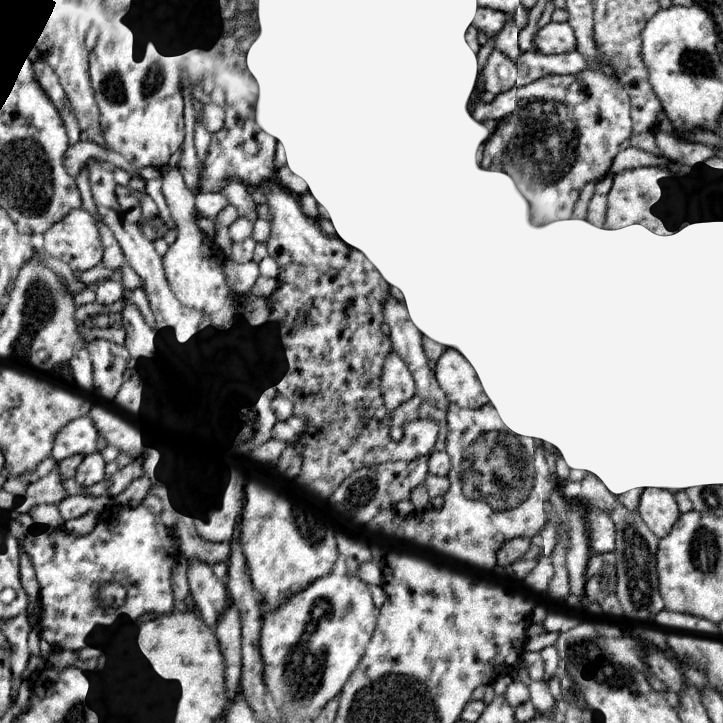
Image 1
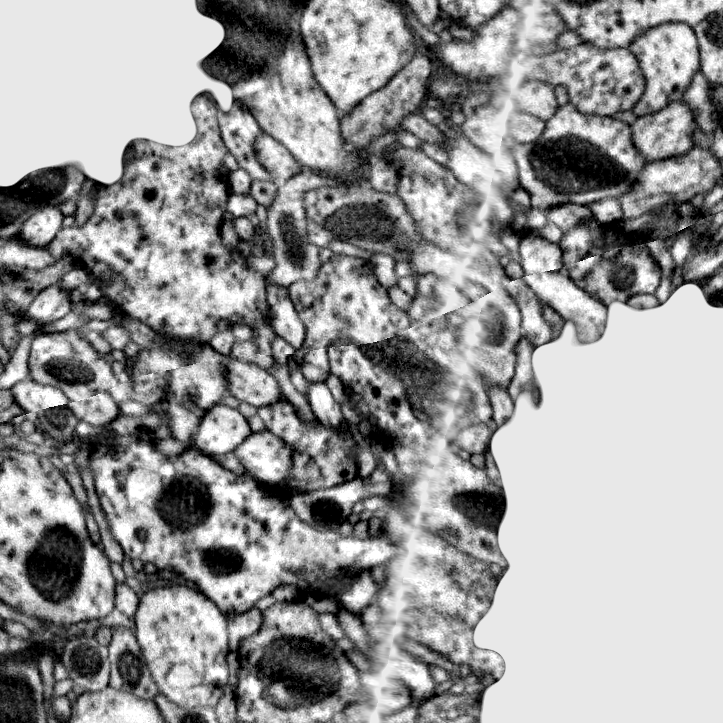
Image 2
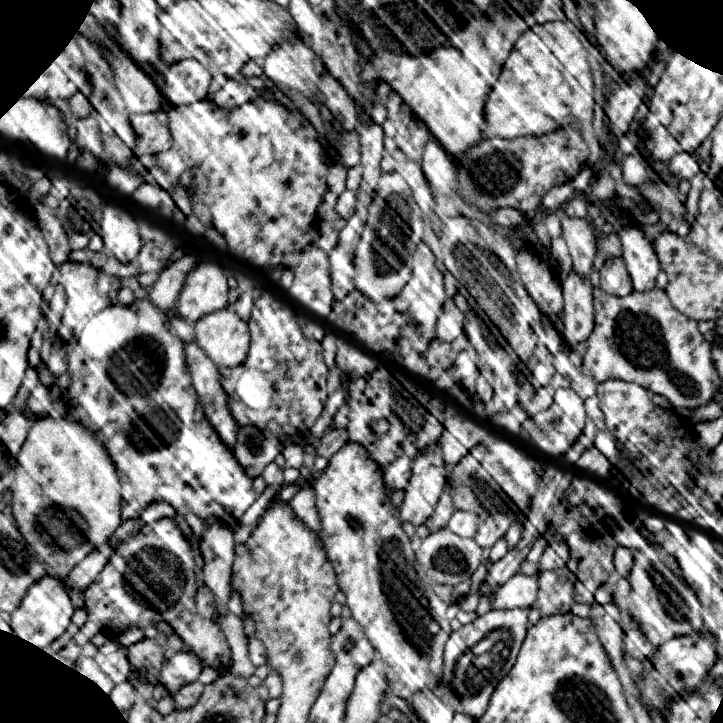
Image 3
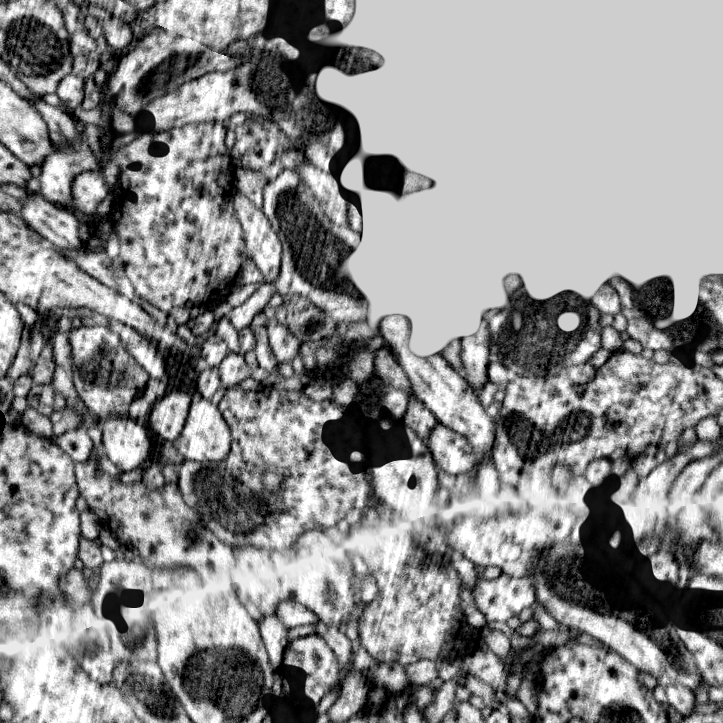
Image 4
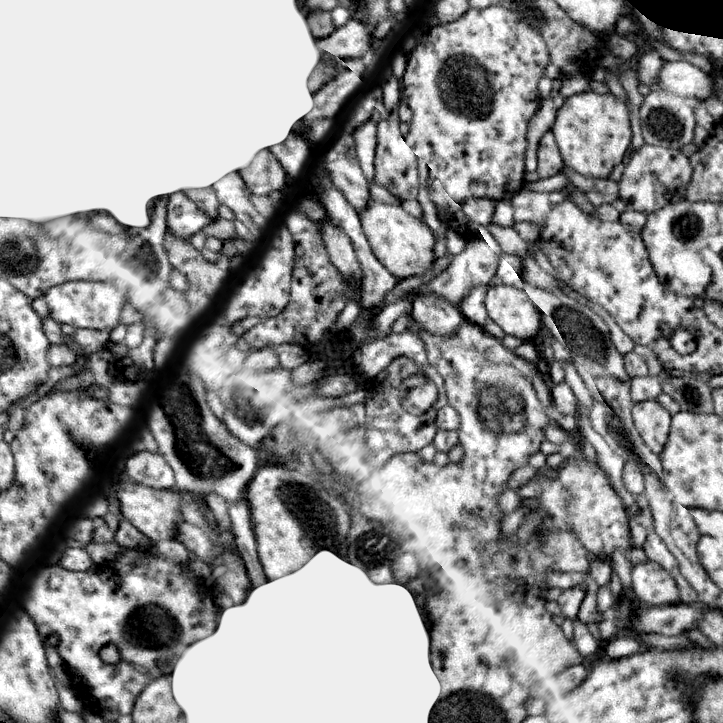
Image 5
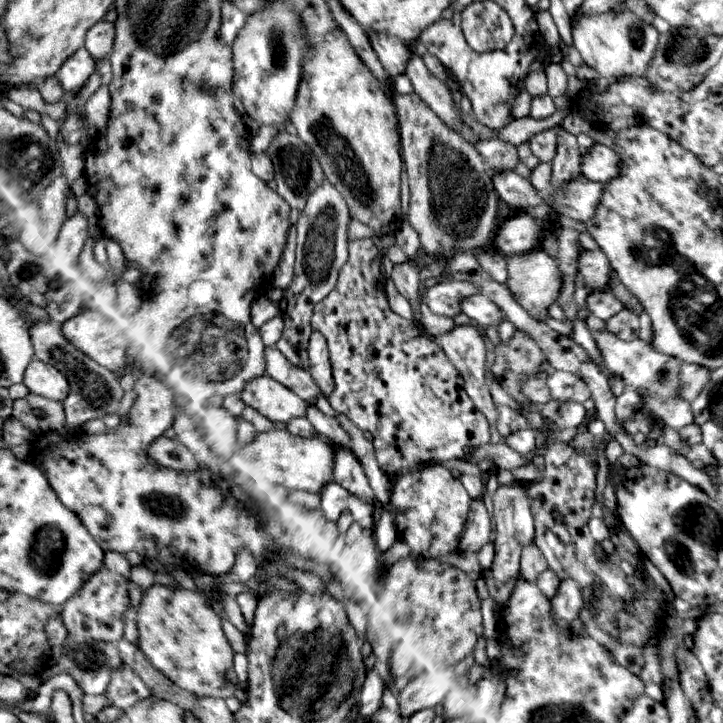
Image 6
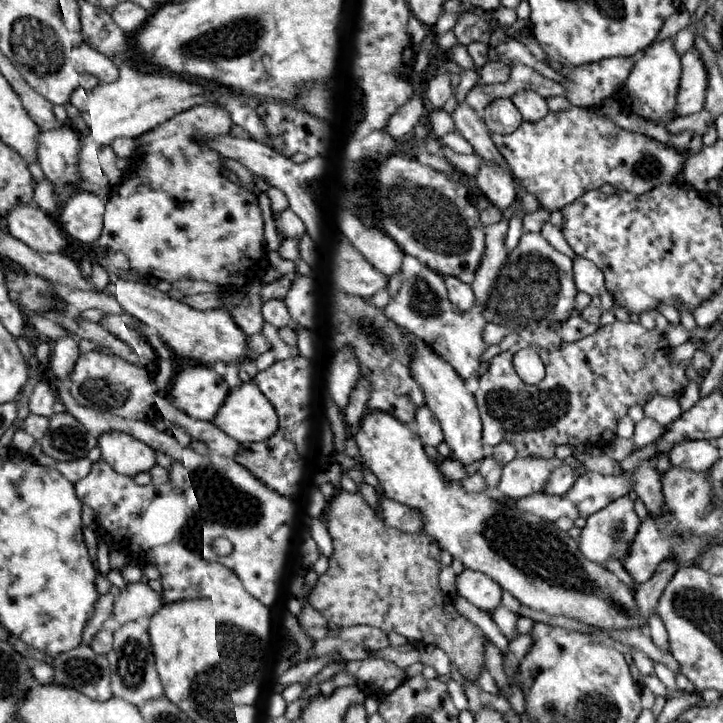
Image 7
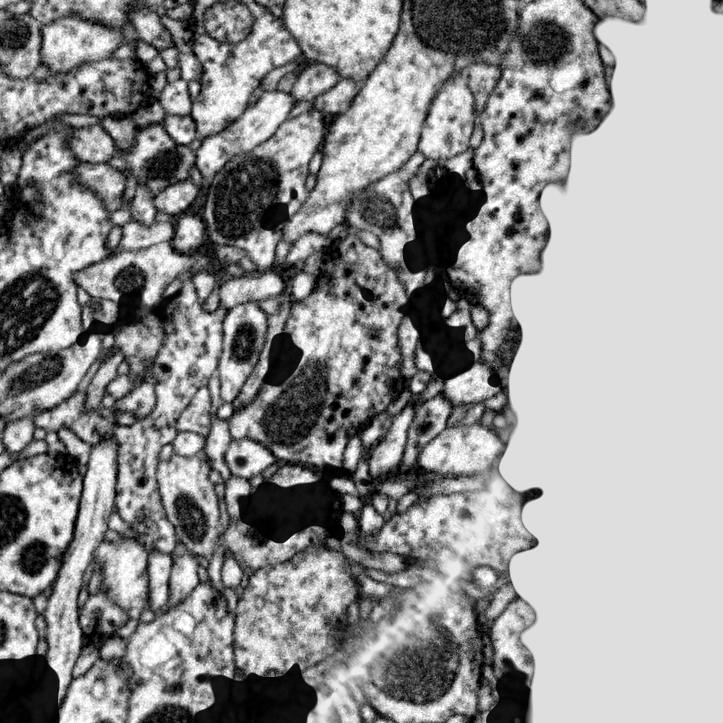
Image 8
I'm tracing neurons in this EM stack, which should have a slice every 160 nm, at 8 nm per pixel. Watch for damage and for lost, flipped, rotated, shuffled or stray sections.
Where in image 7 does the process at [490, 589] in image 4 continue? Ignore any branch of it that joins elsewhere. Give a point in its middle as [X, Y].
[478, 588]

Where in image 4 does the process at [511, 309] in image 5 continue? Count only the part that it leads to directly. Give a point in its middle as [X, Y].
[168, 419]

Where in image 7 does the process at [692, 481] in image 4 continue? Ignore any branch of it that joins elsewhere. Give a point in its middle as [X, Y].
[695, 456]

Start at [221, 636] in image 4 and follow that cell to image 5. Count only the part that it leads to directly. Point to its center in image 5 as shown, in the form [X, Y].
[591, 132]

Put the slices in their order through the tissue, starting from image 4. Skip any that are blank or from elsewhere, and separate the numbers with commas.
4, 7, 3, 2, 8, 6, 1, 5

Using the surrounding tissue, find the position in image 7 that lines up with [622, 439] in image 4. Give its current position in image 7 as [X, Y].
[605, 426]

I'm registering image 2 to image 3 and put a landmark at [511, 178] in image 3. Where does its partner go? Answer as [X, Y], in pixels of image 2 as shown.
[367, 136]

